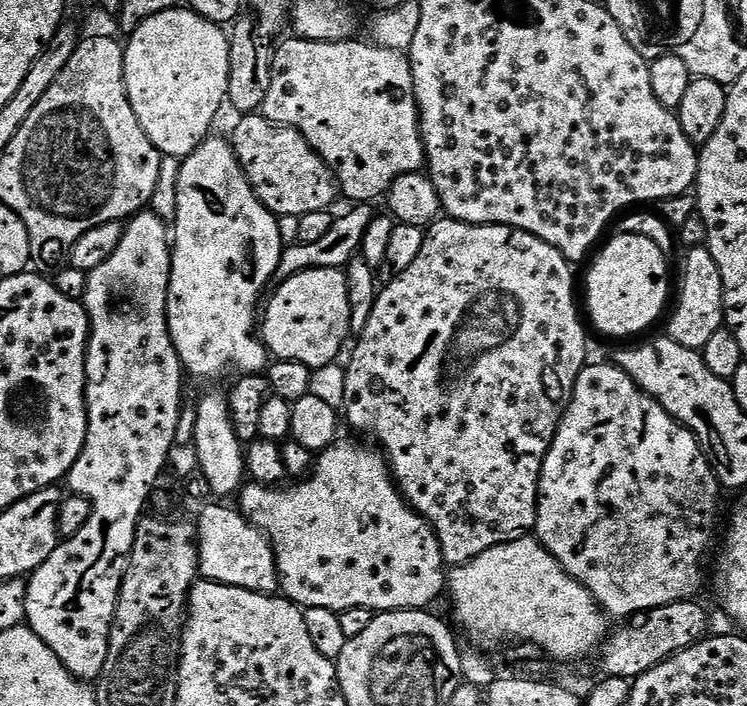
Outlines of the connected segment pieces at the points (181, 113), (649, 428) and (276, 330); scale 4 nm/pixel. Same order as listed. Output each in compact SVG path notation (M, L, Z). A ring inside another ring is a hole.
M177 6L166 10L162 14L154 14L154 18L146 18L127 37L124 49L124 81L126 82L126 94L130 98L130 106L134 106L134 114L138 114L138 122L142 130L146 130L146 138L154 142L154 146L160 151L161 157L178 156L185 157L191 154L194 149L205 140L209 139L212 123L220 112L220 107L225 107L228 98L228 83L230 82L230 44L229 33L221 25L202 18L197 12L187 6Z
M614 362L589 363L578 374L568 411L560 421L560 429L552 439L540 471L540 499L536 501L534 536L579 584L590 590L609 617L632 616L635 612L647 614L653 608L661 608L679 600L696 600L699 597L699 592L704 588L704 559L716 540L716 523L720 520L720 492L722 493L722 485L712 468L711 460L700 447L696 435L685 424L678 423L653 396L636 385L634 378L626 374L626 370L622 370Z
M315 268L294 274L279 287L262 312L265 348L276 360L302 362L310 369L337 363L336 355L352 332L347 275L339 268Z

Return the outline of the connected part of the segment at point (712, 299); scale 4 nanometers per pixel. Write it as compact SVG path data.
M707 247L689 248L684 260L684 281L680 284L680 301L676 309L667 317L667 339L678 342L687 348L703 350L713 334L718 334L724 323L724 287L718 262L708 252Z

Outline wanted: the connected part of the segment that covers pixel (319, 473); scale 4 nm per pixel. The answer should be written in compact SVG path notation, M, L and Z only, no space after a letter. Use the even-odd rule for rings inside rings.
M344 438L337 439L335 444L331 444L330 447L325 448L323 452L315 457L312 471L299 482L292 482L289 488L248 482L241 487L238 493L238 499L240 499L240 504L238 503L239 511L243 512L250 523L260 532L263 532L272 544L272 549L276 555L276 565L280 571L280 588L283 595L291 600L293 604L299 604L301 609L325 608L331 612L342 613L351 608L368 608L373 614L401 610L424 610L432 606L428 604L434 603L440 595L445 595L446 561L436 532L428 523L428 520L418 515L400 493L383 451L371 443L369 444L359 444L356 440L344 440Z

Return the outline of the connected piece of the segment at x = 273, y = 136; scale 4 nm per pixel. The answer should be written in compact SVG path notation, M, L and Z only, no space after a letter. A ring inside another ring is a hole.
M263 114L241 115L236 129L230 135L230 143L254 194L268 207L273 216L279 218L284 215L299 217L315 212L327 212L333 206L336 196L338 200L338 185L335 175L327 162L302 138L298 130L288 128L284 124L275 124L265 118Z

